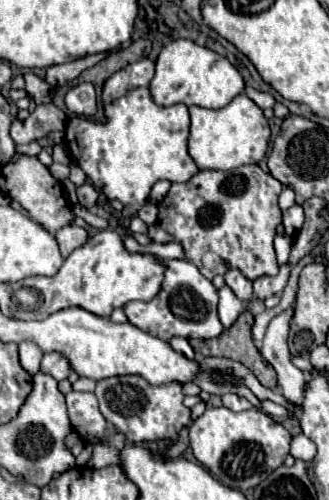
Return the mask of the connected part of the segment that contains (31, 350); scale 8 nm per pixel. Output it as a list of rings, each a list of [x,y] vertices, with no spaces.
[[[23,341],[23,343],[19,345],[19,359],[21,359],[21,367],[33,375],[33,373],[37,373],[39,367],[41,367],[43,351],[41,351],[35,343]]]

